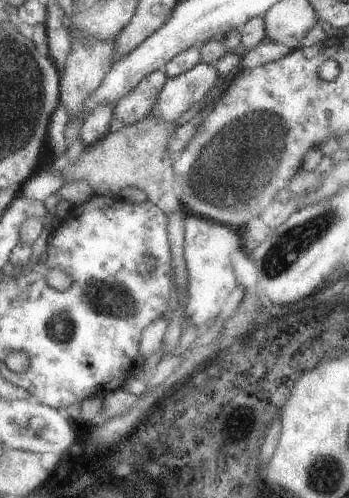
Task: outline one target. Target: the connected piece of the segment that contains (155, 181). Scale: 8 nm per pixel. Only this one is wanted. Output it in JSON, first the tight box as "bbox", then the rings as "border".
{"bbox":[45,115,180,214],"border":[[[147,115],[132,125],[123,125],[117,131],[107,133],[99,142],[83,148],[77,160],[68,162],[63,158],[59,163],[52,161],[45,170],[59,174],[65,182],[83,180],[89,184],[94,195],[116,196],[125,186],[143,191],[145,198],[161,212],[171,214],[180,208],[172,165],[176,154],[167,152],[167,142],[174,130],[175,120],[161,122]]]}

